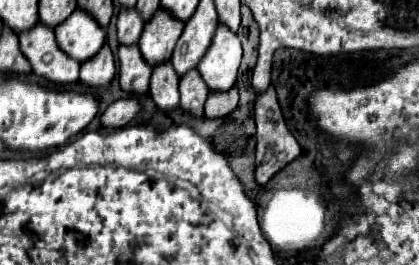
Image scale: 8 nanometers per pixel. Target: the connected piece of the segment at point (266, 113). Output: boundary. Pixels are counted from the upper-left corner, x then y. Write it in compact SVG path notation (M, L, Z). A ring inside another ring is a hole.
M268 86L266 92L256 96L254 104L254 118L256 118L256 182L266 184L278 170L282 170L286 164L290 164L296 156L300 156L300 144L292 136L292 132L286 126L278 96L274 86Z

